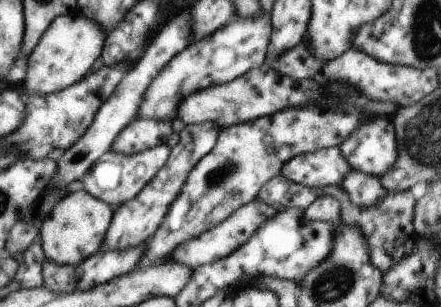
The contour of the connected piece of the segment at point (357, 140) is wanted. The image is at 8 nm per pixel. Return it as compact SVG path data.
M374 117L358 125L339 144L339 149L352 169L380 178L397 157L390 117Z

